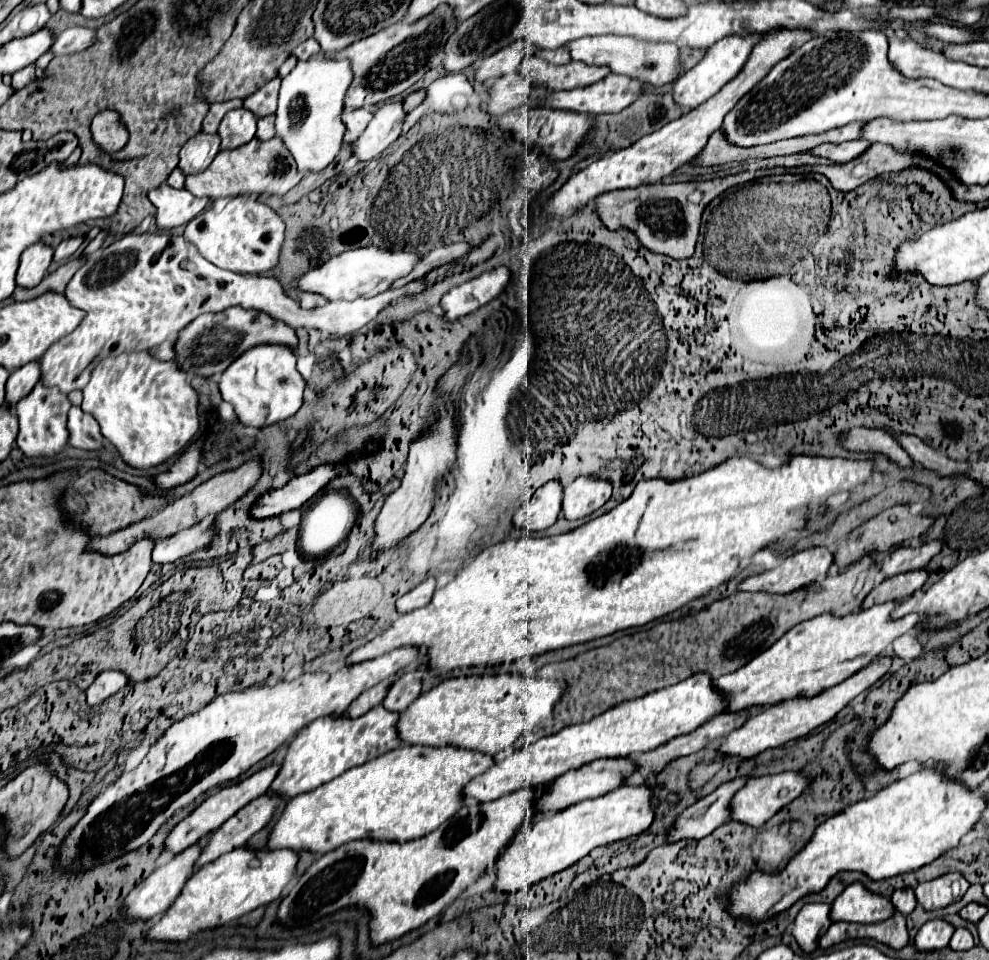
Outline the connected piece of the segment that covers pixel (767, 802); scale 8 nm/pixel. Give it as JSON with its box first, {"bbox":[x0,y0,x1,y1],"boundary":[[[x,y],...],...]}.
{"bbox":[731,771,809,827],"boundary":[[[783,771],[777,775],[763,775],[763,777],[753,777],[747,781],[747,785],[737,791],[733,797],[733,807],[731,807],[731,819],[749,823],[751,827],[763,827],[781,807],[789,805],[793,799],[797,799],[805,789],[809,787],[809,779],[801,771]]]}

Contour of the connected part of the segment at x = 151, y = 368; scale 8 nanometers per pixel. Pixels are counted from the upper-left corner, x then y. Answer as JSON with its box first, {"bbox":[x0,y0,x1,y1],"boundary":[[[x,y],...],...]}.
{"bbox":[81,351,201,469],"boundary":[[[145,351],[103,359],[93,369],[91,381],[83,389],[81,409],[97,419],[101,433],[117,447],[117,451],[129,465],[139,469],[155,467],[181,453],[201,431],[197,415],[197,393],[191,389],[189,377],[181,375],[181,371],[177,371],[177,365],[173,365],[171,361],[153,359]]]}

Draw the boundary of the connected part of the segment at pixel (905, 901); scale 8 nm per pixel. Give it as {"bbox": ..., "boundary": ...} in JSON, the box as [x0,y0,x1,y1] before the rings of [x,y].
{"bbox":[891,887,917,913],"boundary":[[[903,887],[903,889],[897,889],[893,895],[891,895],[891,903],[895,905],[897,911],[901,913],[911,913],[917,905],[917,899],[915,899],[915,893],[911,887]]]}

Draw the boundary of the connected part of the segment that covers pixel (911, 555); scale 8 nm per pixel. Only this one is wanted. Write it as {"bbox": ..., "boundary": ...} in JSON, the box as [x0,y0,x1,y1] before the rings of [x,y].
{"bbox":[881,539,943,577],"boundary":[[[931,539],[927,543],[911,545],[911,547],[899,547],[893,551],[889,561],[887,559],[883,561],[883,567],[881,567],[881,571],[885,571],[883,577],[891,577],[897,573],[925,567],[933,559],[933,555],[937,555],[941,549],[943,549],[941,539]]]}

